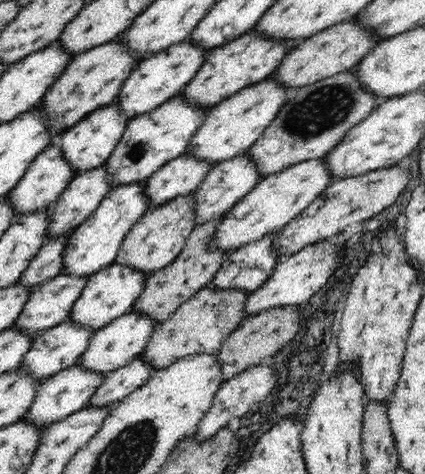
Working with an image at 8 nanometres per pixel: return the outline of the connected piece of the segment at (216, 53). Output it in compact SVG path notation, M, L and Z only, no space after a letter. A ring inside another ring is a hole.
M253 29L233 41L213 48L207 55L203 67L197 71L197 75L183 89L183 96L187 100L193 100L205 108L213 107L225 98L231 97L244 87L253 85L266 77L273 76L274 72L283 63L296 42L283 40L283 38L271 38Z

